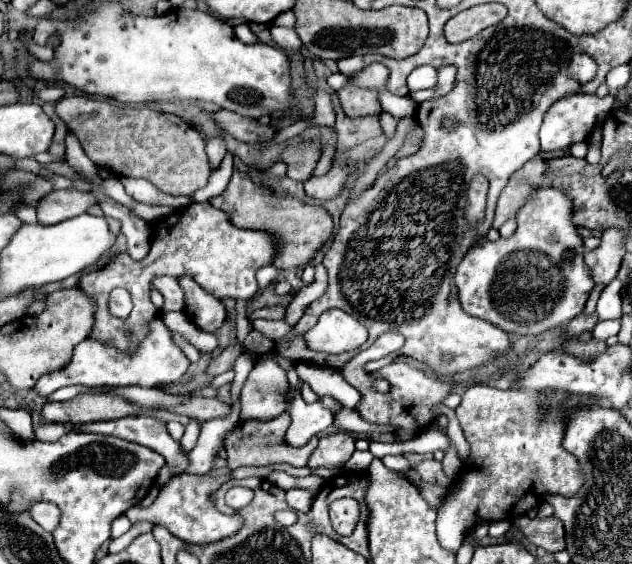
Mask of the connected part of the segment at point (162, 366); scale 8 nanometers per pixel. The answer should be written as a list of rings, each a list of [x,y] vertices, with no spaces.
[[[156,316],[148,324],[148,334],[144,342],[140,342],[140,346],[134,352],[120,352],[112,342],[94,340],[94,338],[86,338],[84,342],[80,342],[74,350],[72,362],[64,370],[52,372],[40,378],[40,396],[48,396],[54,390],[62,386],[72,386],[72,384],[84,384],[84,386],[132,386],[136,384],[144,388],[166,386],[166,384],[178,382],[180,376],[184,376],[184,372],[188,370],[188,366],[190,366],[188,358],[172,342],[170,330],[162,322],[162,318]]]

